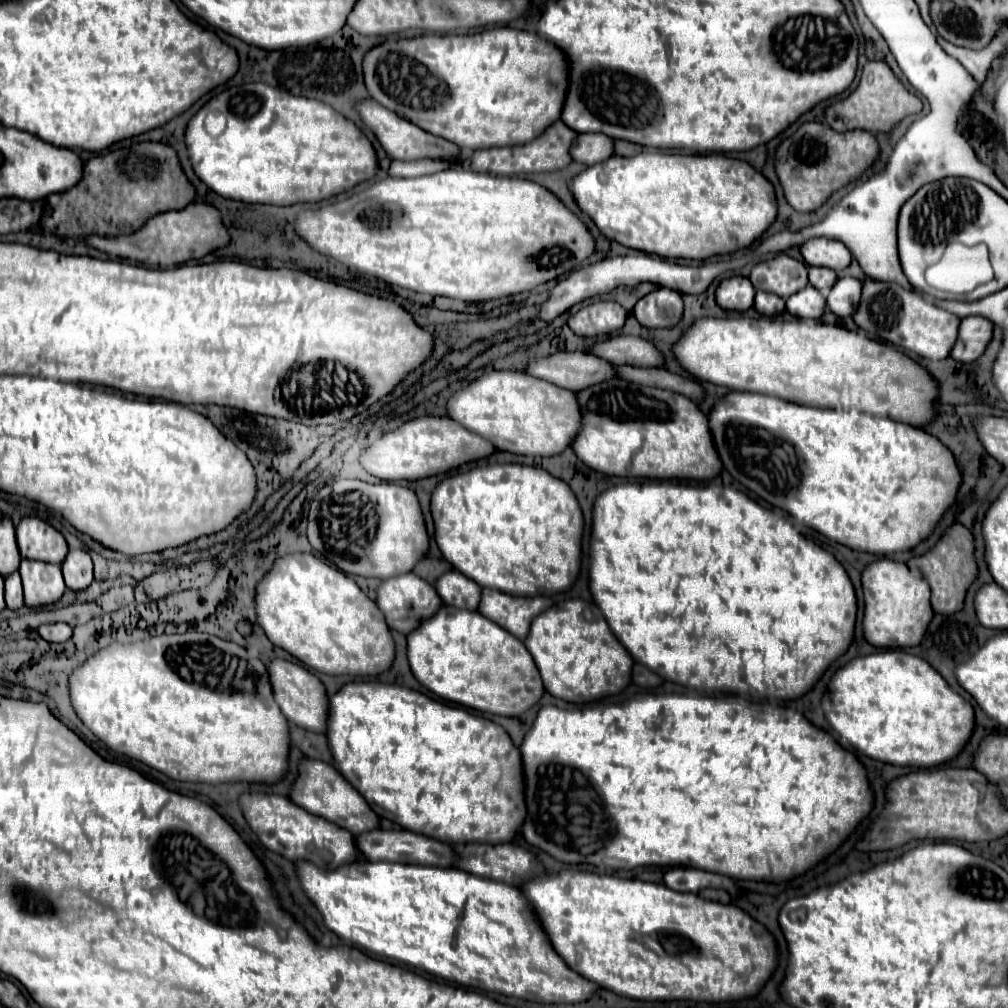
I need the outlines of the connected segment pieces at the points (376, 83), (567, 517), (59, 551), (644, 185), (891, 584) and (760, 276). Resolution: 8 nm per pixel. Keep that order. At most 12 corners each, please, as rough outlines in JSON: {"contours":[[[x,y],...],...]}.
{"contours":[[[536,32],[386,40],[368,94],[462,150],[560,118]],[[486,464],[430,498],[442,556],[482,588],[550,596],[582,512],[542,468]],[[38,516],[16,526],[22,558],[62,564],[64,536]],[[720,154],[610,156],[570,178],[606,238],[660,258],[750,246],[772,184]],[[888,558],[862,572],[864,638],[922,642],[930,586]],[[786,254],[750,272],[756,290],[792,296],[808,286],[806,264]]]}

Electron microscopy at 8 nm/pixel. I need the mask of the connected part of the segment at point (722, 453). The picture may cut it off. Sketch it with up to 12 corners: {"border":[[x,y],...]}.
{"border":[[728,392],[726,472],[862,552],[914,548],[954,502],[922,428]]}

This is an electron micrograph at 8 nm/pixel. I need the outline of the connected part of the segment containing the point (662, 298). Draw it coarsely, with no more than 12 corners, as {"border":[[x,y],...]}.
{"border":[[660,288],[632,314],[646,328],[670,328],[682,316],[682,296]]}

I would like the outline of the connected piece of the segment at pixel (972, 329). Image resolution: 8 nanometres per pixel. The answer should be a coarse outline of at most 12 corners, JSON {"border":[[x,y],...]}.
{"border":[[962,318],[950,356],[974,362],[992,338],[990,320]]}

